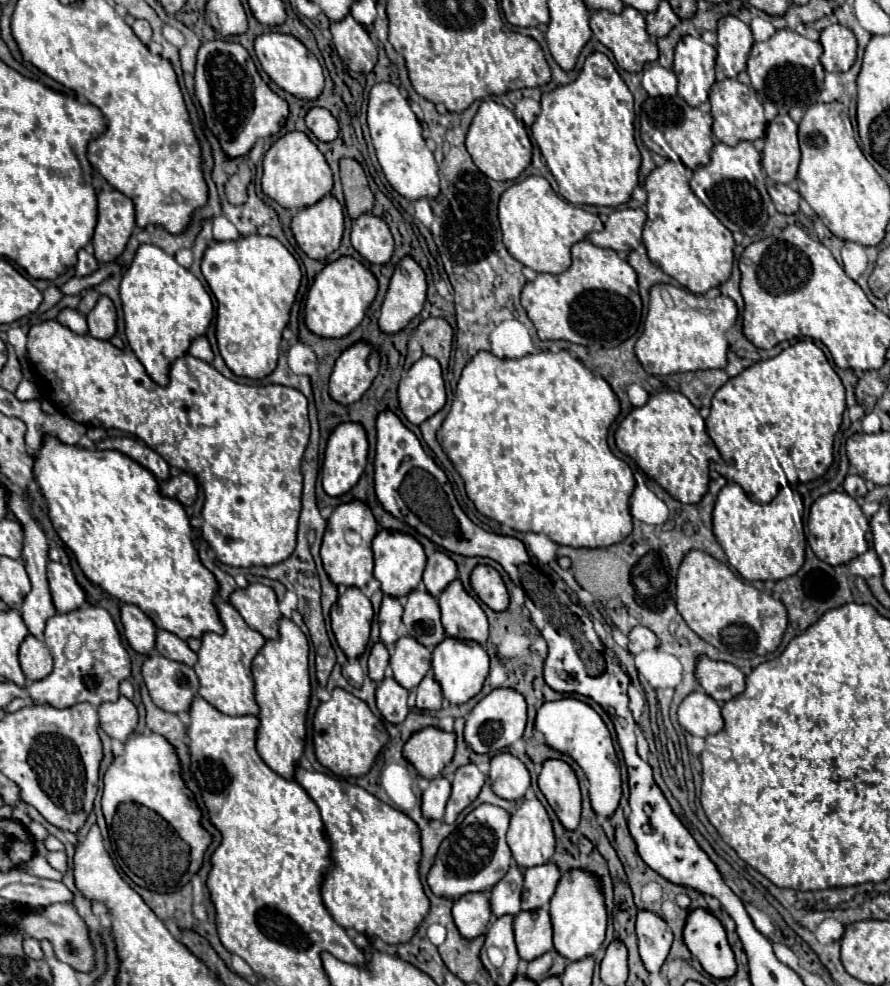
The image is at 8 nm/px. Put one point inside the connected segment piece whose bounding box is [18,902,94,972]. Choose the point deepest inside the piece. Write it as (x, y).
(59, 923)

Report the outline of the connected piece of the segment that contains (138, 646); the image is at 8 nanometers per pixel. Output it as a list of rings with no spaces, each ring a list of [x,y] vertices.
[[[122,604],[120,618],[128,644],[140,654],[150,654],[156,644],[156,626],[152,620],[134,604]]]

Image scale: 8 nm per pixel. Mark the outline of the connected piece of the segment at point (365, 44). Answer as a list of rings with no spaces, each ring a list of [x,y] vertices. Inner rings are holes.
[[[346,16],[340,22],[334,22],[330,30],[334,36],[334,46],[338,50],[338,56],[354,72],[368,74],[378,60],[378,50],[370,40],[368,32],[360,24],[356,24],[352,16]]]

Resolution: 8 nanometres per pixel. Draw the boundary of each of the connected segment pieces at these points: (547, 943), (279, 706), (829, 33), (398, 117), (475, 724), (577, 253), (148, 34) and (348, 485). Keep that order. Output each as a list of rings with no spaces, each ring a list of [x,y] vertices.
[[[548,908],[534,910],[532,914],[520,912],[514,918],[514,938],[522,960],[530,962],[552,950],[552,924]]]
[[[278,620],[280,636],[266,640],[262,650],[252,660],[254,676],[254,698],[260,708],[258,730],[256,730],[256,750],[260,758],[280,776],[294,778],[294,762],[304,752],[306,740],[306,712],[310,702],[310,674],[308,674],[308,640],[304,632],[290,620]]]
[[[832,24],[820,32],[824,48],[820,62],[826,72],[846,72],[856,60],[856,38],[852,30],[842,24]]]
[[[388,82],[376,84],[370,90],[368,98],[368,128],[370,138],[376,150],[376,158],[380,162],[380,168],[400,196],[404,196],[410,202],[416,202],[420,198],[436,198],[440,194],[438,188],[438,164],[434,160],[434,154],[426,146],[426,140],[422,138],[422,126],[418,118],[414,116],[408,100],[402,96],[402,92]]]
[[[496,688],[486,698],[482,698],[474,710],[470,712],[464,728],[464,742],[474,754],[496,754],[502,748],[512,746],[516,740],[522,738],[526,728],[526,702],[524,698],[510,688]]]
[[[588,240],[572,246],[572,266],[564,274],[538,274],[536,280],[522,288],[520,304],[534,322],[540,340],[568,340],[586,348],[598,344],[600,348],[616,346],[636,334],[642,320],[642,302],[638,294],[638,280],[634,268],[622,260],[614,250],[598,248]]]
[[[136,20],[136,22],[132,24],[132,30],[136,32],[136,36],[138,36],[144,44],[148,44],[148,42],[152,40],[152,30],[150,30],[150,24],[148,24],[146,20]]]
[[[344,422],[336,426],[336,430],[328,438],[326,452],[324,452],[324,464],[322,464],[324,492],[332,498],[340,498],[346,492],[350,492],[366,468],[366,458],[368,458],[368,440],[364,428],[354,422]]]

